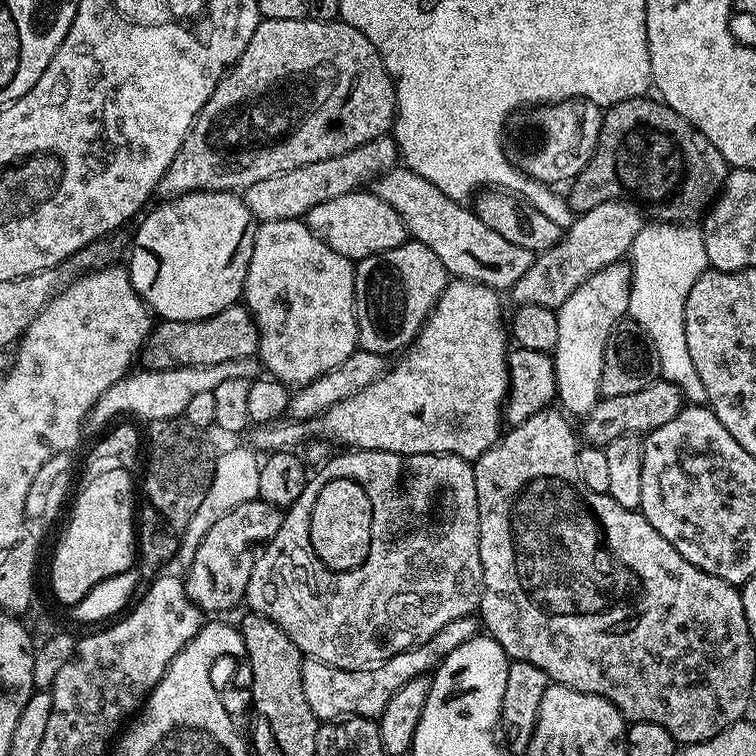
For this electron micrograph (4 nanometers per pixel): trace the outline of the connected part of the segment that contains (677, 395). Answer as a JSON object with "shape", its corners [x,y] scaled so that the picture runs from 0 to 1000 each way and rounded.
{"shape":[[[869,500],[862,504],[857,512],[849,516],[839,516],[839,521],[817,521],[817,526],[807,526],[800,524],[788,530],[786,538],[778,544],[778,549],[771,552],[772,571],[770,566],[770,577],[772,577],[779,589],[798,590],[806,587],[812,579],[819,577],[840,577],[843,574],[856,574],[870,569],[870,563],[881,563],[881,558],[886,558],[886,553],[892,553],[899,546],[901,540],[906,538],[907,528],[899,513],[886,504]]]}

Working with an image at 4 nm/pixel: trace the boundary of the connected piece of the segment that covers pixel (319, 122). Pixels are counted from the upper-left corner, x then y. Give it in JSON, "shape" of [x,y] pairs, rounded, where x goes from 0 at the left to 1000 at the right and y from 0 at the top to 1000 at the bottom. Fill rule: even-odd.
{"shape":[[[345,25],[341,40],[336,40],[336,50],[325,60],[325,66],[315,75],[286,110],[283,124],[267,140],[255,159],[250,175],[241,188],[239,196],[225,214],[220,230],[209,241],[205,258],[212,262],[239,259],[247,254],[312,254],[336,246],[336,241],[347,241],[347,235],[357,235],[362,230],[373,230],[378,225],[394,225],[394,220],[405,220],[410,214],[426,214],[431,209],[442,209],[489,188],[495,183],[517,176],[524,157],[524,120],[519,112],[516,98],[505,82],[497,62],[468,34],[456,32],[454,26],[352,26]]]}

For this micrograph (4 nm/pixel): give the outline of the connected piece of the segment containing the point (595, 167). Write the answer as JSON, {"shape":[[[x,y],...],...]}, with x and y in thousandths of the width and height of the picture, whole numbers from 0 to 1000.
{"shape":[[[853,124],[851,127],[840,127],[832,132],[824,132],[816,138],[808,139],[798,149],[794,160],[794,176],[791,177],[791,188],[786,204],[780,209],[780,214],[772,221],[762,233],[762,237],[755,239],[753,254],[749,254],[749,263],[757,279],[762,283],[774,280],[775,278],[786,278],[786,272],[796,272],[796,267],[807,267],[808,265],[821,263],[825,254],[843,254],[852,265],[862,265],[862,280],[869,292],[885,294],[910,294],[917,288],[914,286],[925,287],[946,266],[951,253],[958,246],[958,237],[962,235],[966,226],[966,220],[955,209],[955,204],[944,193],[944,188],[939,188],[939,183],[934,183],[934,177],[929,177],[923,169],[919,169],[914,161],[907,156],[898,153],[885,138],[878,136],[872,130],[864,130],[861,126]]]}

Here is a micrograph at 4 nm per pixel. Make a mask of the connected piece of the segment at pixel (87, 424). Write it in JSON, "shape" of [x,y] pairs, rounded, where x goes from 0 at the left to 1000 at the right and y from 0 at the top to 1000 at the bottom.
{"shape":[[[327,471],[325,474],[315,474],[310,479],[288,479],[288,484],[251,484],[250,487],[226,487],[225,489],[204,489],[202,487],[190,487],[189,489],[184,489],[185,492],[180,491],[181,489],[171,491],[168,497],[163,497],[156,505],[151,505],[151,511],[146,511],[146,516],[140,516],[140,521],[135,521],[135,524],[130,526],[127,532],[124,532],[124,537],[116,544],[116,550],[111,556],[111,566],[115,567],[115,570],[130,570],[131,566],[142,558],[142,556],[146,556],[144,558],[152,557],[155,553],[159,553],[152,553],[152,550],[159,550],[163,548],[163,545],[169,549],[165,550],[169,553],[177,553],[172,550],[187,550],[187,553],[190,554],[190,558],[202,558],[206,556],[231,556],[242,552],[246,537],[254,530],[255,526],[259,525],[261,521],[272,521],[274,519],[280,519],[283,516],[283,511],[290,511],[291,507],[299,505],[299,500],[320,500],[321,503],[332,504],[335,500],[345,496],[347,483],[343,475]]]}

